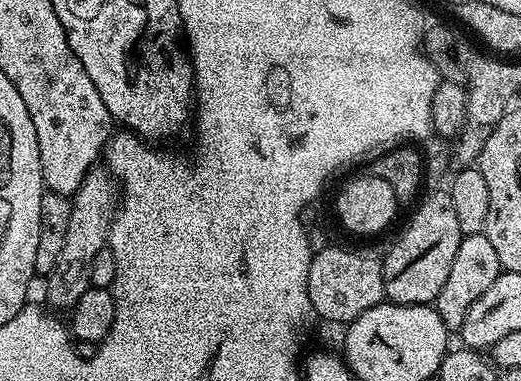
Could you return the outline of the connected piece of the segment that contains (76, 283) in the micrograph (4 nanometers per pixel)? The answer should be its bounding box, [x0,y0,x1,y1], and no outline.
[45,166,119,310]

